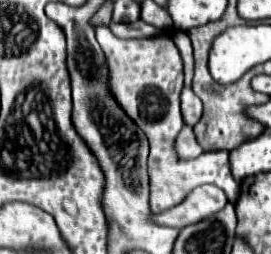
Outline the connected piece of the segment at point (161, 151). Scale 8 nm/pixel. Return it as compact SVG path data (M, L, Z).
M107 24L95 26L95 36L101 48L105 50L105 57L109 70L111 70L111 88L113 88L113 96L117 98L117 102L123 106L123 110L127 110L127 114L137 122L137 126L147 134L149 144L151 144L151 154L149 154L149 180L151 180L151 210L153 214L159 214L181 204L187 194L203 184L215 184L217 188L221 188L227 194L229 202L235 202L239 196L239 186L231 176L229 152L227 150L210 151L202 153L195 160L181 160L177 156L175 150L175 138L179 134L179 130L183 128L183 116L181 116L181 108L179 108L179 94L183 88L183 62L179 56L179 50L175 48L171 36L161 36L161 38L149 38L149 40L121 40L117 38Z

